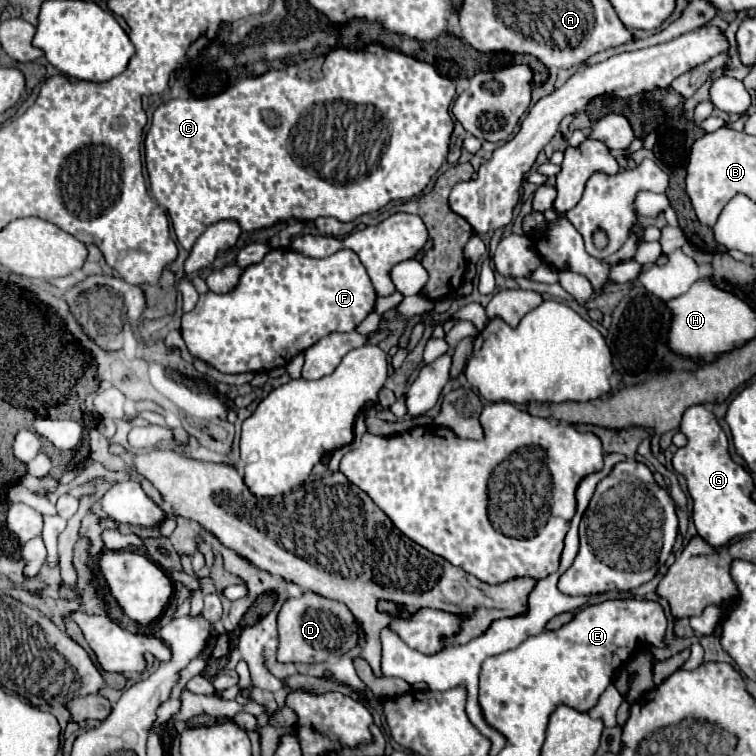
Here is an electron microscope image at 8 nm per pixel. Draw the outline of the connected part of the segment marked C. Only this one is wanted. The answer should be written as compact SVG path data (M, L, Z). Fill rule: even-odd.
M368 45L366 49L362 49L358 53L338 53L338 49L334 49L328 53L326 61L322 59L322 64L323 62L324 65L320 65L318 71L310 71L310 73L298 71L296 67L292 67L292 65L298 64L292 63L288 69L270 70L260 77L242 79L242 81L231 85L228 91L207 97L192 96L185 89L180 97L168 101L168 103L162 103L154 111L152 125L146 133L142 150L143 175L145 179L150 179L150 193L170 215L174 233L186 251L190 251L194 247L196 239L206 231L208 225L222 221L222 219L238 221L242 225L242 231L256 231L262 227L270 227L278 221L288 221L288 219L314 221L316 217L334 217L342 223L350 223L360 215L374 213L374 211L382 209L390 201L410 199L410 197L418 195L430 183L430 179L436 175L436 171L444 165L450 135L454 129L454 121L450 117L450 103L454 99L454 83L450 79L440 77L432 65L418 61L414 57L408 57L400 51L384 49L382 45Z

